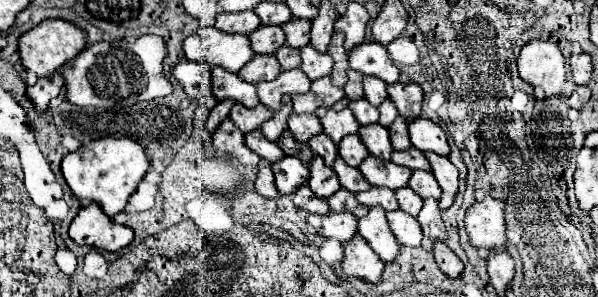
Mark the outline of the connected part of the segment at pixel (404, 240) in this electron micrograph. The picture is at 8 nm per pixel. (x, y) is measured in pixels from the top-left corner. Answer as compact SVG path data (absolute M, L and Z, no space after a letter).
M394 210L394 212L388 212L388 222L390 222L390 228L394 232L394 236L398 238L398 242L402 246L420 246L422 242L422 228L418 224L418 220L414 216L408 216L406 212L402 210Z

